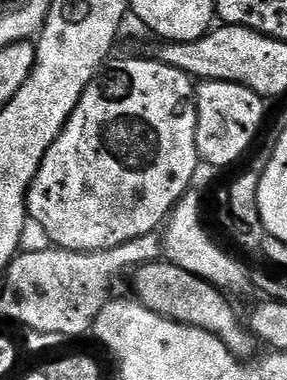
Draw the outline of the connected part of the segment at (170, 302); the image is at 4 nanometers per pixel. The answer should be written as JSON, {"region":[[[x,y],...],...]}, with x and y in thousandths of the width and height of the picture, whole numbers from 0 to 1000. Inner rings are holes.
{"region":[[[589,687],[474,703],[460,713],[460,729],[467,729],[470,766],[463,774],[481,795],[589,839],[617,842],[620,850],[652,850],[662,861],[714,858],[725,876],[739,876],[767,897],[780,897],[780,908],[794,908],[812,934],[882,937],[871,932],[882,929],[885,913],[892,916],[885,884],[864,868],[861,853],[847,842],[843,850],[829,842],[812,803],[798,797],[805,789],[739,747],[599,697]],[[711,829],[718,829],[718,842],[711,842]]]}

